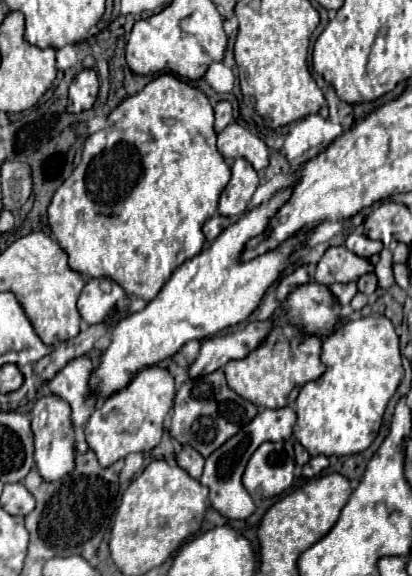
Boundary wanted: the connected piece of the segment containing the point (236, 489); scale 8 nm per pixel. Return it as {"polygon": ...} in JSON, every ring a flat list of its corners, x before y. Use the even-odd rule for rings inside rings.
{"polygon":[[290,406,278,408,278,410,268,410,268,408,260,410,248,426,244,426,236,436,232,436,224,446,220,446,216,452,212,452,206,458,206,466,204,466,204,474,202,474,200,482,204,486,208,486,210,502,212,502,214,510,218,510,222,516,226,516,230,520,246,520,256,510,252,496,244,490,244,486,240,482,240,478,244,474,244,466,262,442,286,442,286,440,290,440,294,422,296,422,296,412]]}

